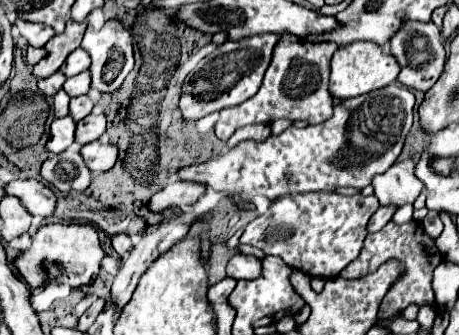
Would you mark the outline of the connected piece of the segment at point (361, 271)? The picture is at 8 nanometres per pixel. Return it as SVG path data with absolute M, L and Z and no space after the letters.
M412 221L408 225L388 223L382 231L374 233L374 235L368 235L360 255L346 269L342 269L342 273L338 277L342 277L342 279L366 277L366 275L374 273L374 269L378 269L380 265L384 265L390 259L400 261L404 271L402 271L400 279L392 285L392 289L386 293L386 297L382 301L382 307L380 307L380 313L378 313L380 319L388 319L388 317L404 311L404 307L410 305L410 303L416 303L416 305L432 303L434 305L434 291L432 291L430 283L432 283L432 271L442 261L442 255L438 253L436 245L434 245L434 239L424 235L422 225L416 223L416 221Z

